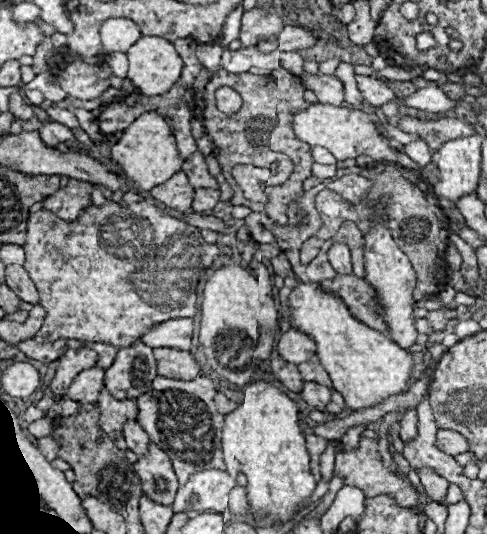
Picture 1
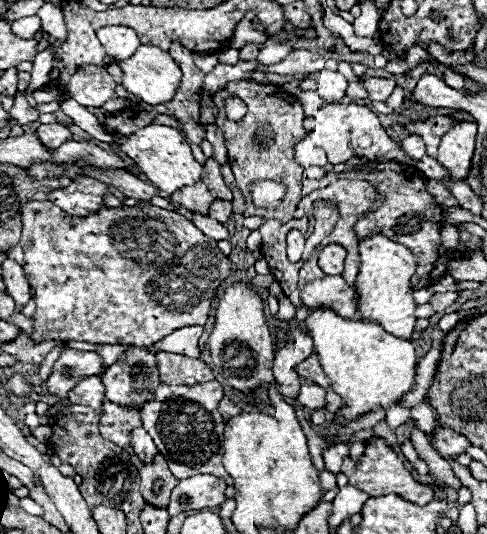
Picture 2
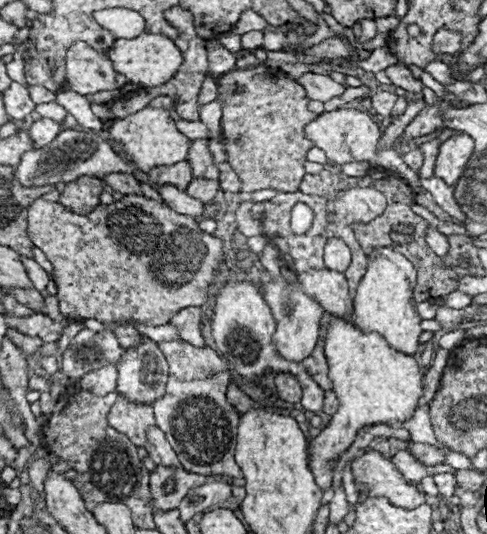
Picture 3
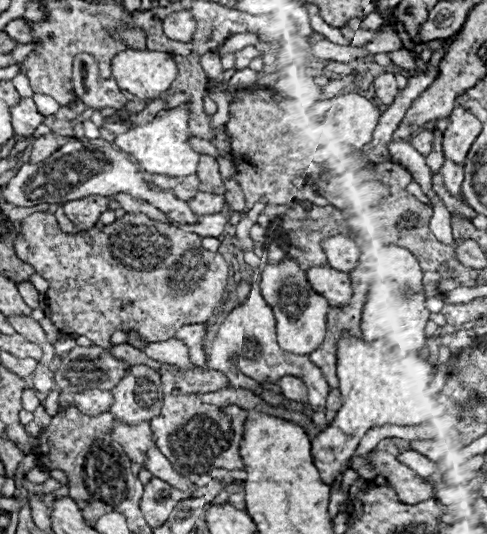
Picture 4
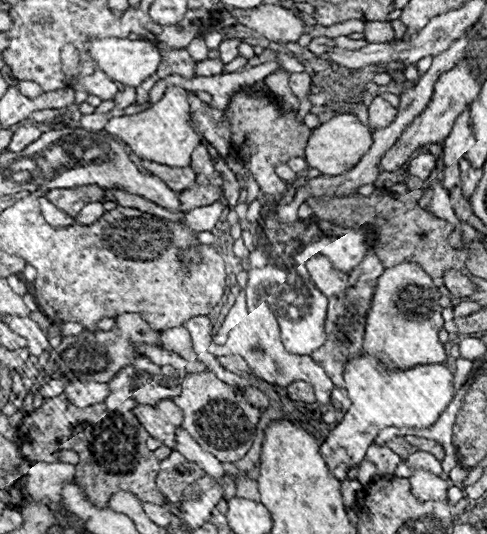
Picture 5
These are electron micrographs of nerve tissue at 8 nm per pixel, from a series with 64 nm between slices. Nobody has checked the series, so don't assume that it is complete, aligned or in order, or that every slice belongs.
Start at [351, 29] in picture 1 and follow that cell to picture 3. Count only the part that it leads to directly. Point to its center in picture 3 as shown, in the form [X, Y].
[369, 28]

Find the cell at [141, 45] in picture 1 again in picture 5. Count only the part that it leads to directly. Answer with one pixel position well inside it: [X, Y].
[127, 60]

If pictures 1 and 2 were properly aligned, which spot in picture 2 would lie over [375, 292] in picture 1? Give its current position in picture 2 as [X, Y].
[368, 288]

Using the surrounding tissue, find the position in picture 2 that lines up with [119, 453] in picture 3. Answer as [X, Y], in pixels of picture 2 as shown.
[114, 459]

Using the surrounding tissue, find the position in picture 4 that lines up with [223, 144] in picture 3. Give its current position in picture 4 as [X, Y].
[225, 160]

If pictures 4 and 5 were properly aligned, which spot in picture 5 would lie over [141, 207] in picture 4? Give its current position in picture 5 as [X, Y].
[133, 198]

